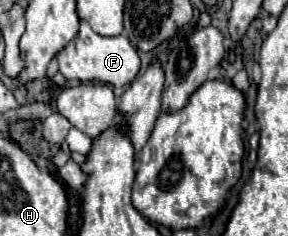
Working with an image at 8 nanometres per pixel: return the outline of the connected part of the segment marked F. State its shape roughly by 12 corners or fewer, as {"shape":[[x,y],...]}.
{"shape":[[87,21],[59,53],[67,81],[129,85],[141,67],[125,35]]}

